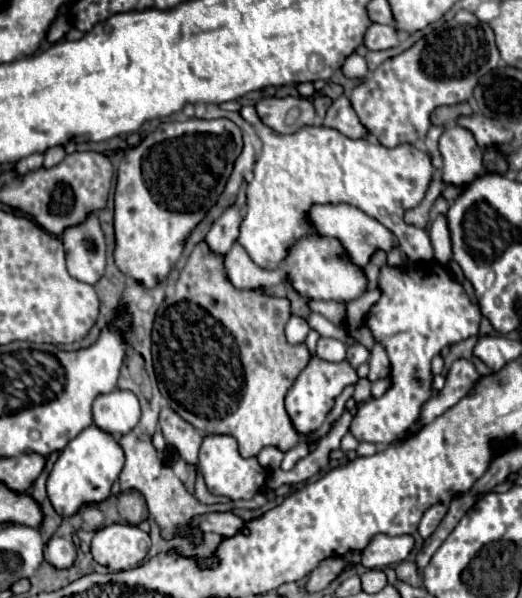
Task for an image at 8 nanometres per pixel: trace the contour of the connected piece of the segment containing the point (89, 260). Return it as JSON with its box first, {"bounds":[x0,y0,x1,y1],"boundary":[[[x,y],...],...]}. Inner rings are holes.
{"bounds":[62,213,106,285],"boundary":[[[96,213],[62,233],[68,273],[88,285],[94,285],[106,269],[106,237]]]}

